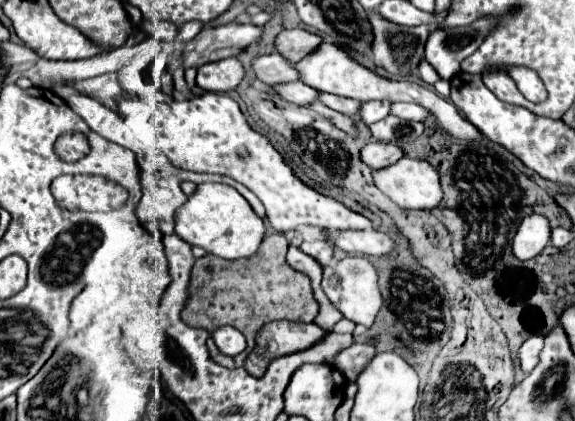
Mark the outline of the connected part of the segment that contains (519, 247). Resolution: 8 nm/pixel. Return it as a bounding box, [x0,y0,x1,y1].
[514,214,550,260]

